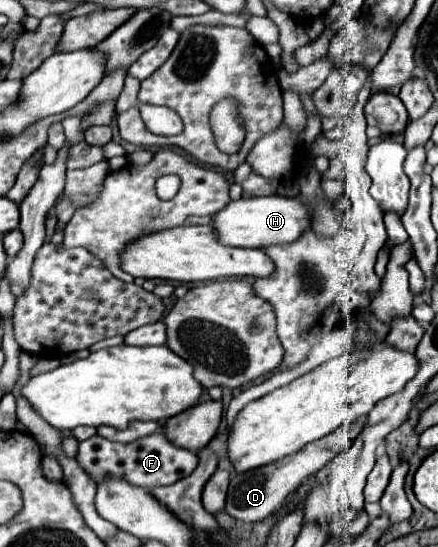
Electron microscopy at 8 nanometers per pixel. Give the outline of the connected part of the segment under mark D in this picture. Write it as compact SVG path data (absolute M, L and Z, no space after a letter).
M359 420L357 424L341 426L341 428L337 428L333 434L327 434L325 438L319 438L319 440L315 440L315 442L309 442L309 444L305 444L299 452L289 454L289 456L281 458L281 460L269 462L269 464L265 464L263 468L255 468L255 470L249 470L249 472L241 472L241 474L231 476L225 510L227 510L233 518L243 520L243 522L257 522L257 520L263 520L263 518L275 514L275 512L283 506L285 498L287 498L305 478L309 478L311 474L319 472L329 460L333 460L337 454L341 454L345 448L349 448L353 436L357 436L357 432L361 430L361 424L365 424L365 420Z

